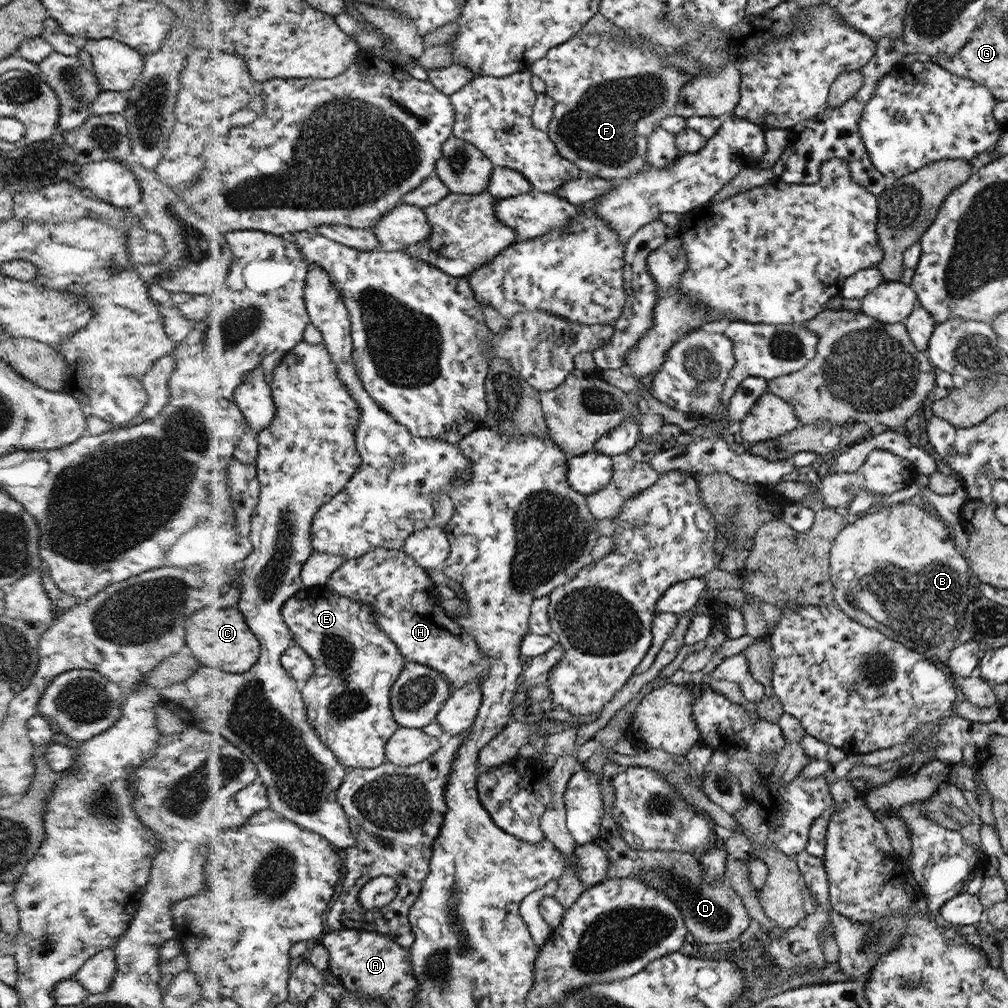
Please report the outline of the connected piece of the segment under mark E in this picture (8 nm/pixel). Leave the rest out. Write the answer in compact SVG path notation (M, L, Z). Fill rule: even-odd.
M328 585L306 590L285 604L285 621L289 623L296 644L305 647L317 662L317 673L302 686L309 705L309 718L329 747L344 765L374 769L388 762L389 740L402 728L393 709L393 686L405 672L408 658L377 622L377 608L359 600L336 594Z

